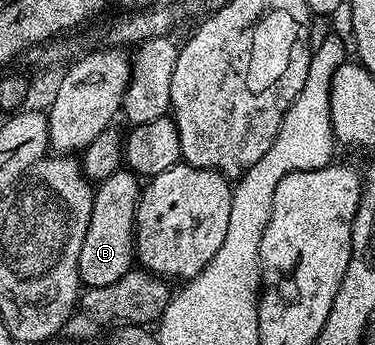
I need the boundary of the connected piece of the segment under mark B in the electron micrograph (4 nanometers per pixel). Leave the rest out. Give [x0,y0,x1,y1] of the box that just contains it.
[78,167,142,288]

